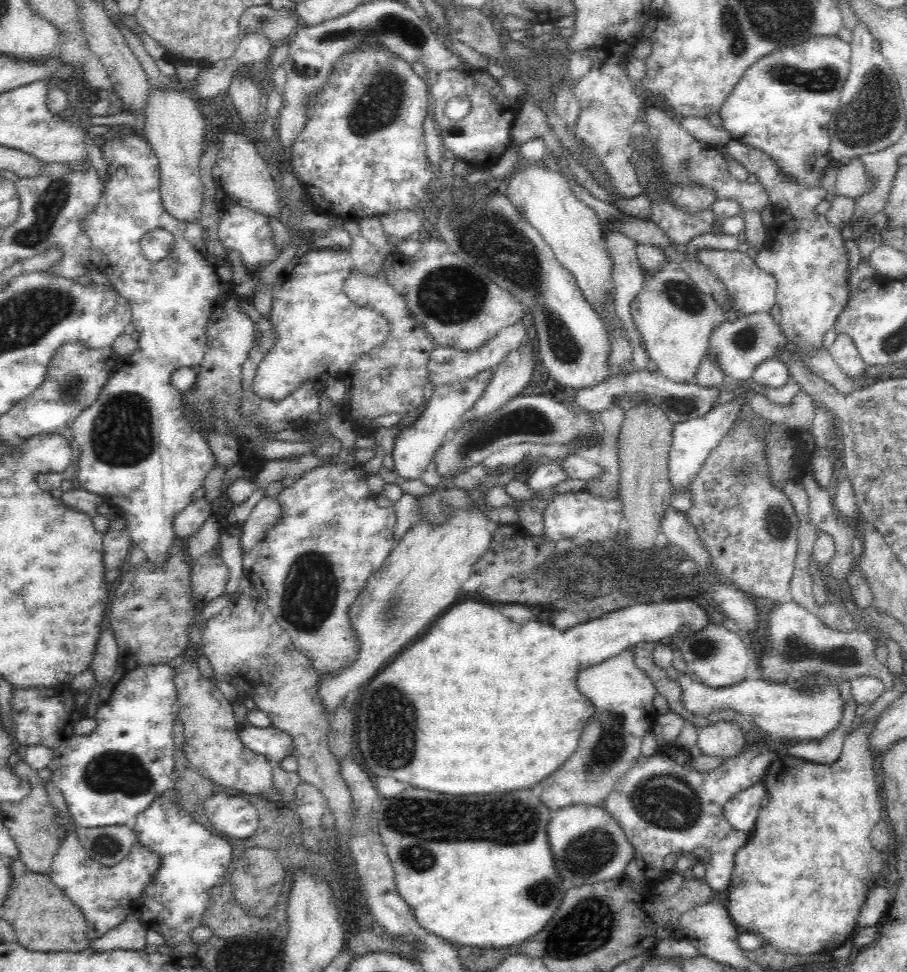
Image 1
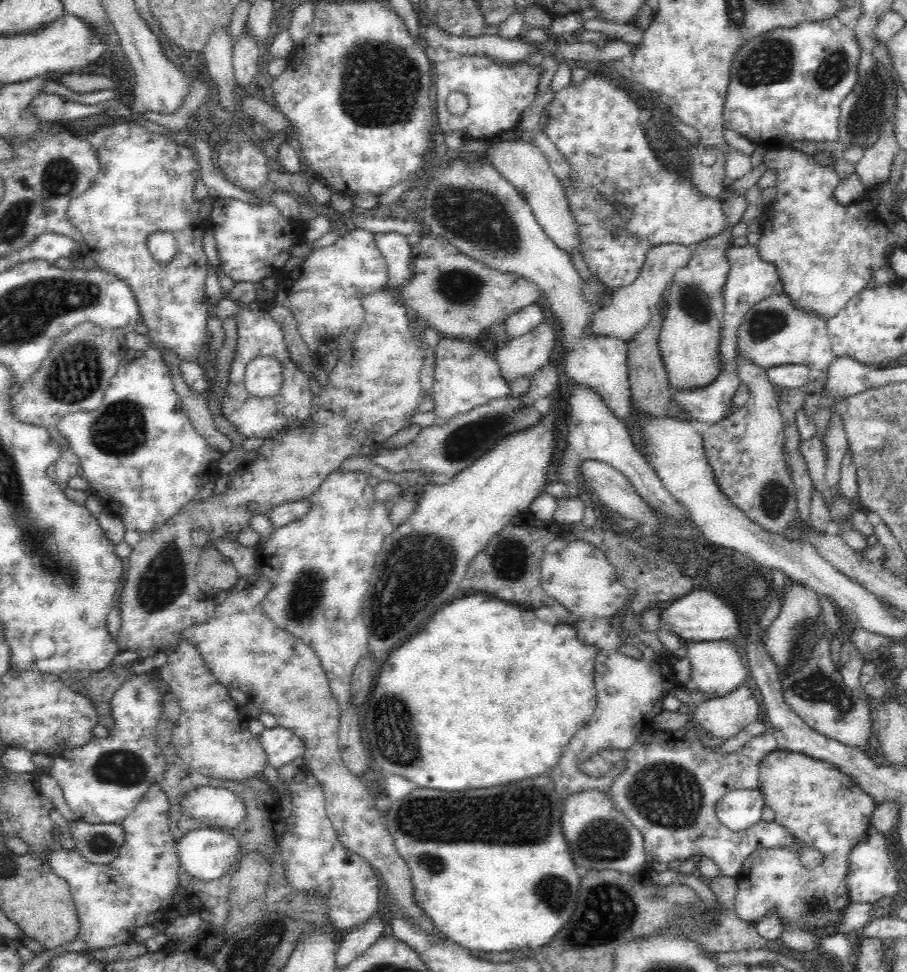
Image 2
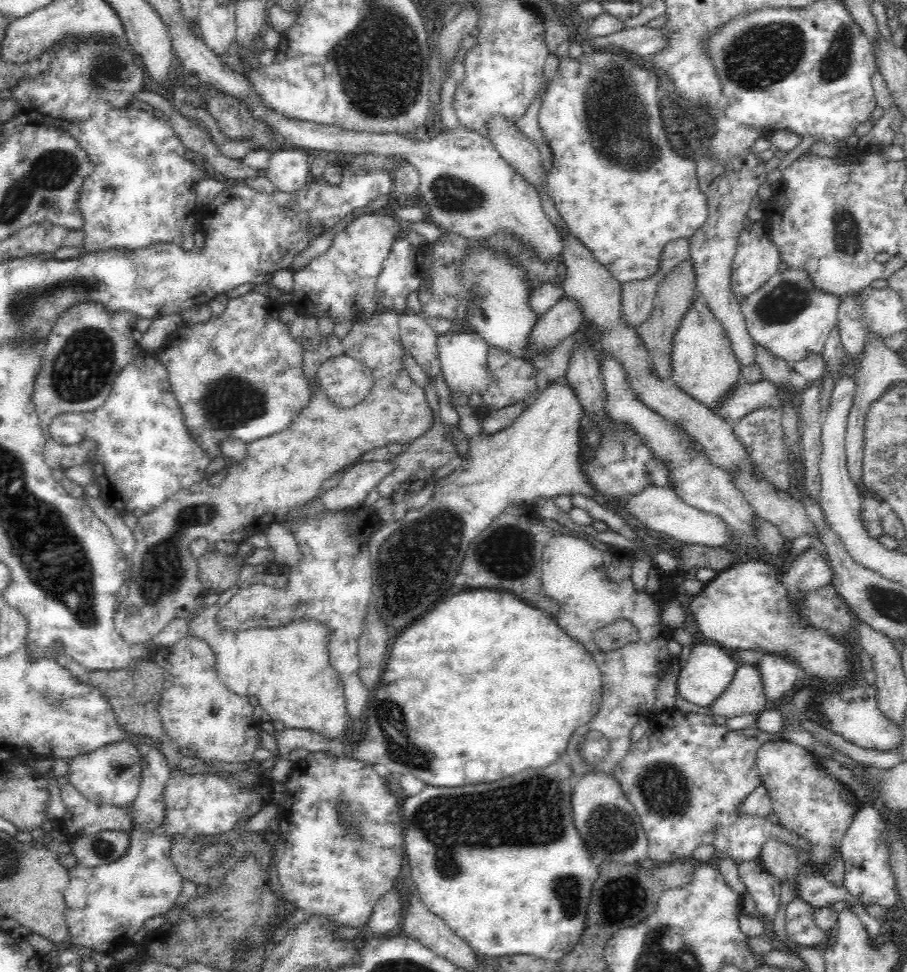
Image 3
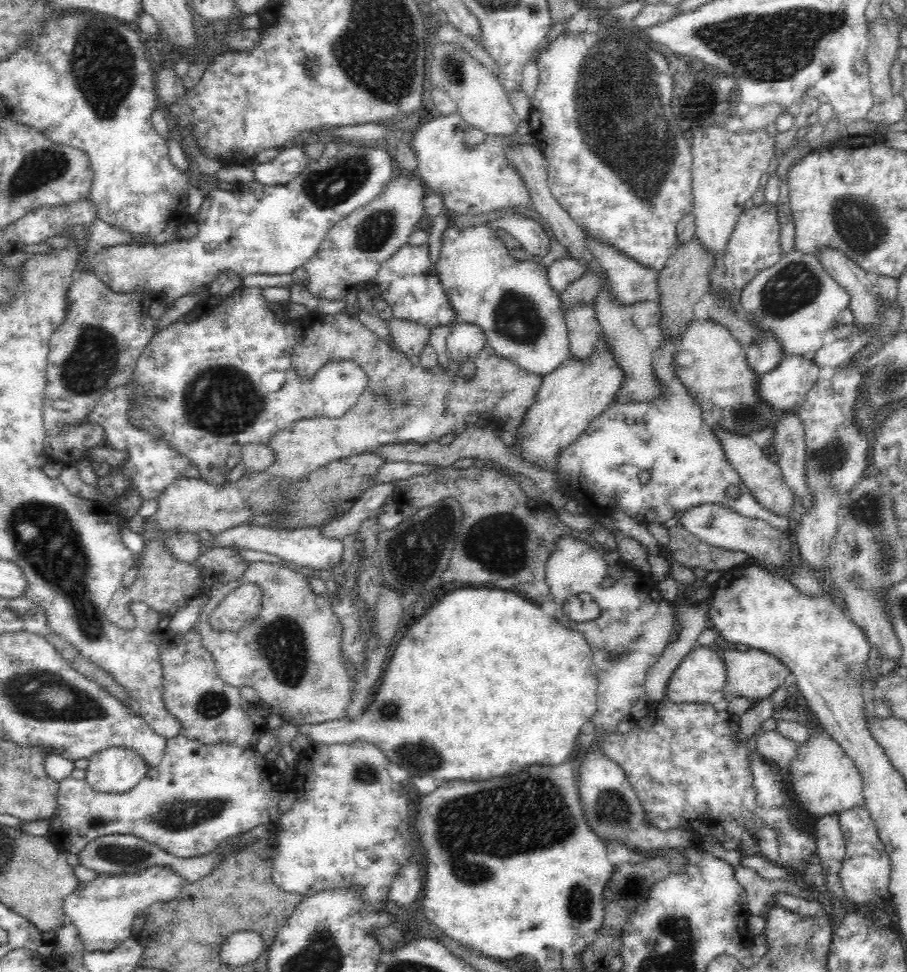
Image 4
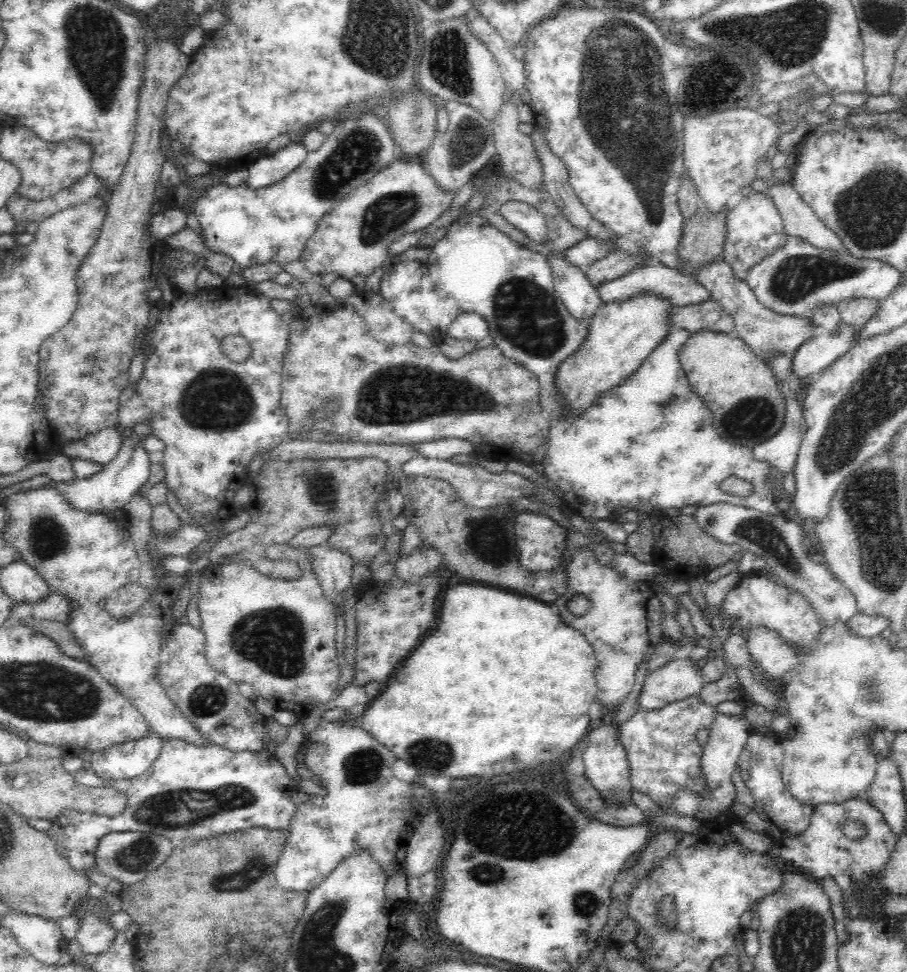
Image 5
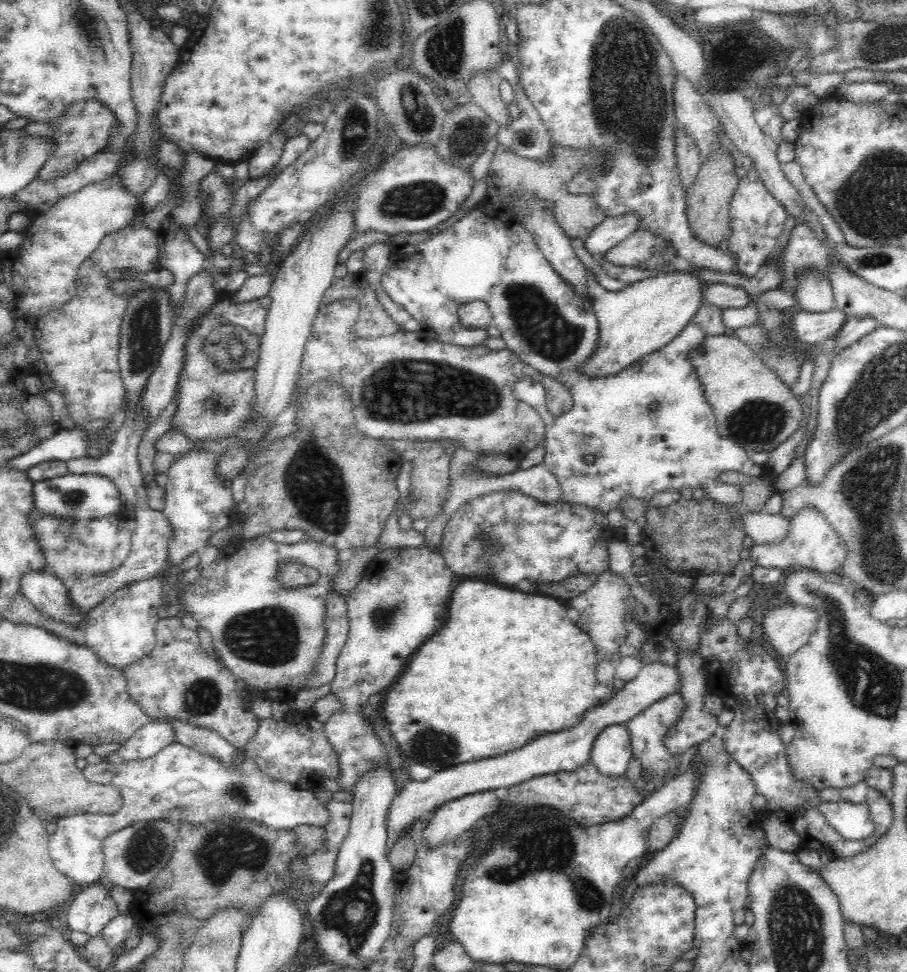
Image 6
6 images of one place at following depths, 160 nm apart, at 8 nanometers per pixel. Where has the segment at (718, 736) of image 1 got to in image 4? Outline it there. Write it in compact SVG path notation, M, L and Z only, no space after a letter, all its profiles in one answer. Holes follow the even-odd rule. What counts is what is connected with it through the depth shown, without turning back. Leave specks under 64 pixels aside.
M730 647L722 651L722 655L727 668L727 681L723 687L723 694L728 702L736 697L747 699L749 702L770 697L780 685L786 682L786 676L790 674L784 663L760 649L750 648L747 652L740 652Z

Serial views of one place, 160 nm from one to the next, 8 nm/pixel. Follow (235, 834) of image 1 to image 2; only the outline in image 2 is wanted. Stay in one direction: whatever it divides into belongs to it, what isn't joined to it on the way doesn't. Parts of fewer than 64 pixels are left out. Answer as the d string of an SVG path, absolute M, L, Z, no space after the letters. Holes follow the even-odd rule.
M201 786L192 789L181 798L181 808L189 818L211 829L228 831L245 822L243 799L227 788Z

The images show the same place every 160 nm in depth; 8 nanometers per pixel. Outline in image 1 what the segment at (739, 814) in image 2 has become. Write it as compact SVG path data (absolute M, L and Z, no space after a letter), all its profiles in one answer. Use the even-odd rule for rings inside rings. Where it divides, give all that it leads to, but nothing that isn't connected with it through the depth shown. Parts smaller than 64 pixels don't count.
M758 782L740 791L723 806L724 816L733 830L750 833L754 829L762 808L760 800L766 793L765 784Z

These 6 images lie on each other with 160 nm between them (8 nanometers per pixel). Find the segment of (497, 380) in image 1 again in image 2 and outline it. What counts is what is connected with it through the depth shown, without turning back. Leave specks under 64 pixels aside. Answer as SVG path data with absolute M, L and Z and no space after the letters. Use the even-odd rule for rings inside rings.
M544 319L534 330L506 342L496 350L502 379L509 384L520 377L530 377L554 356L558 330L551 319Z

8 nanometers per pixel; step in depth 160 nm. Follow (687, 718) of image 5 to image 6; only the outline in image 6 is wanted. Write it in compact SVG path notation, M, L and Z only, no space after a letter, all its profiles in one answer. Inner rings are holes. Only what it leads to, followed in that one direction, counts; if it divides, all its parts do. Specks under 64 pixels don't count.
M676 692L666 696L664 700L648 706L646 710L640 712L640 715L634 716L628 723L624 724L629 731L632 757L640 761L640 767L642 767L640 778L644 781L652 781L654 784L655 779L663 779L666 782L676 776L675 773L681 766L682 755L670 753L665 741L668 732L682 720L684 711L686 711L686 703L679 692Z

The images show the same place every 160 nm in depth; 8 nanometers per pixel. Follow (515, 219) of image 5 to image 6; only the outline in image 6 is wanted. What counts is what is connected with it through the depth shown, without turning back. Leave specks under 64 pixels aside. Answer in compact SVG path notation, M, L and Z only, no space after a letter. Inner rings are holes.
M473 209L468 211L463 218L454 222L452 226L440 232L440 234L428 234L427 231L420 231L418 234L398 234L391 237L394 239L393 247L402 248L406 255L418 253L418 255L422 256L422 259L424 259L430 267L436 289L440 293L450 297L459 305L472 302L473 300L484 301L484 303L488 305L488 310L492 315L493 322L500 331L500 337L504 341L506 349L514 352L524 364L532 366L532 368L536 369L540 374L543 374L543 376L552 377L552 379L562 383L562 385L570 391L573 400L572 408L570 408L568 412L560 414L560 416L554 416L547 410L546 391L543 383L530 378L530 376L525 376L522 377L513 388L513 395L520 402L529 404L532 408L541 413L541 417L545 422L545 438L543 440L544 456L542 463L556 477L561 488L562 500L566 501L566 503L570 505L584 505L588 507L588 509L594 509L594 511L606 515L610 510L619 508L621 500L624 498L634 498L639 502L648 502L659 493L674 492L681 494L681 490L684 488L688 488L692 492L701 488L705 490L706 497L715 502L715 504L734 505L738 504L738 502L742 502L742 493L740 493L740 489L737 486L727 485L718 480L720 474L728 471L738 471L742 474L762 478L768 485L772 485L771 496L776 494L780 495L782 493L775 487L775 478L778 474L774 473L767 463L761 465L754 464L752 459L747 455L747 450L744 447L741 447L732 439L718 435L715 414L710 403L704 396L702 385L700 385L700 381L698 381L698 373L696 373L696 369L694 369L691 366L691 362L689 362L695 347L701 346L703 350L702 344L706 335L694 322L686 324L684 330L681 330L676 335L676 338L672 339L666 347L660 348L660 350L656 350L656 352L652 352L652 354L648 354L648 356L644 356L642 360L638 360L638 362L627 366L622 372L607 377L586 377L586 375L582 375L582 373L578 371L578 368L580 368L585 361L588 361L588 358L594 353L597 346L596 340L598 340L598 321L596 320L592 303L589 298L584 300L578 297L573 291L573 288L565 284L564 280L559 278L556 270L552 268L552 265L550 265L548 260L541 254L530 232L525 230L521 224L511 220L508 213L501 210L496 216L491 217L486 216L486 213L482 212L482 210Z

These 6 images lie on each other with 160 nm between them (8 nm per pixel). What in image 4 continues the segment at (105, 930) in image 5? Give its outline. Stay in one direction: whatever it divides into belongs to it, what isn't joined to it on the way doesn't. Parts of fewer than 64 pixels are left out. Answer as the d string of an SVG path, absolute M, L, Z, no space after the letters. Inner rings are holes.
M154 864L130 874L96 872L90 882L78 882L76 890L63 902L68 922L76 927L78 939L90 952L110 952L127 938L133 937L131 928L137 916L156 903L167 903L180 896L184 879L169 866Z

